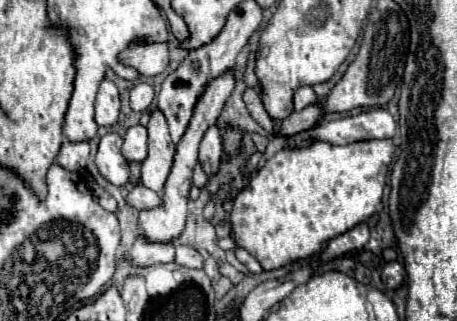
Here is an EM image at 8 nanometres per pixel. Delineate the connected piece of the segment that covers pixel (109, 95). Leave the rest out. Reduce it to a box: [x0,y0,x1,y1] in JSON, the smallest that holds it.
[96,80,120,126]

